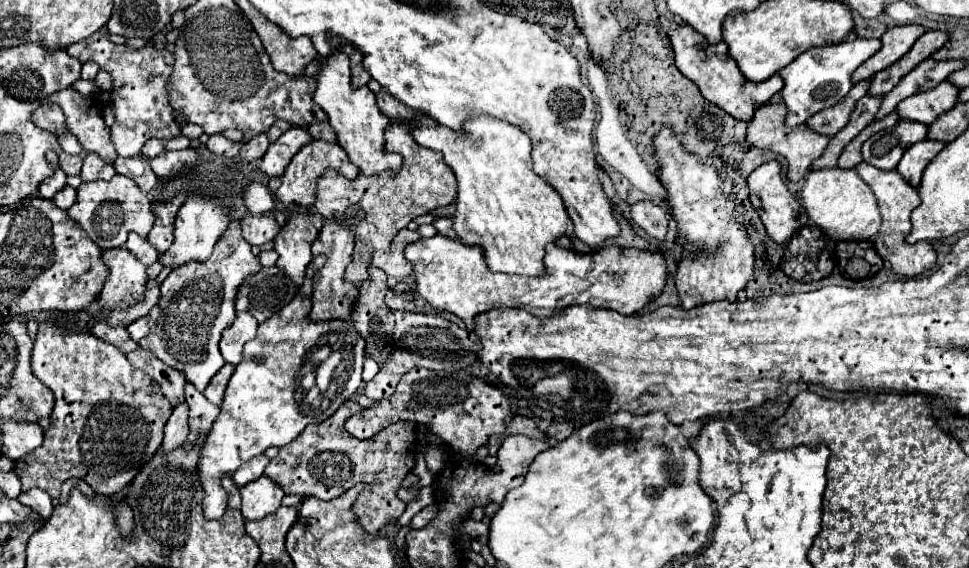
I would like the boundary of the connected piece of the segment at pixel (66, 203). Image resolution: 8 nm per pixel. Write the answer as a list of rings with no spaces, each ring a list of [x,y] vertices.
[[[64,187],[62,191],[58,191],[58,193],[52,197],[52,201],[54,201],[56,207],[60,207],[60,209],[66,211],[66,209],[72,207],[74,201],[76,201],[76,189],[72,189],[72,187]]]

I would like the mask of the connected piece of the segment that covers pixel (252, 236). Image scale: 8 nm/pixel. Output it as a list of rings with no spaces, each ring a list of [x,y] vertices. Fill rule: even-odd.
[[[248,215],[242,219],[242,237],[252,245],[264,245],[272,241],[280,231],[280,225],[272,215]]]

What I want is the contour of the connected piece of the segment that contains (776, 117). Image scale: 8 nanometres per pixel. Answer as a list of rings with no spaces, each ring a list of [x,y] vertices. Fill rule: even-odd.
[[[768,103],[768,105],[758,107],[754,119],[748,123],[748,143],[752,143],[754,147],[770,149],[770,151],[782,155],[788,161],[788,179],[800,181],[810,171],[812,161],[822,155],[830,137],[818,135],[816,131],[808,131],[808,127],[804,127],[804,125],[802,127],[786,127],[784,119],[786,119],[786,105],[784,103],[774,103],[774,105]]]

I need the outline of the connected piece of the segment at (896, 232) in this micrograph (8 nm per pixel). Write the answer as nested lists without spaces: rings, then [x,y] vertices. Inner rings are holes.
[[[860,163],[856,167],[856,171],[868,183],[868,187],[872,189],[872,193],[878,199],[878,207],[880,207],[880,215],[882,215],[882,225],[880,225],[878,235],[872,239],[878,255],[884,261],[890,263],[894,273],[904,275],[904,277],[916,277],[916,275],[932,269],[934,263],[936,263],[936,251],[934,251],[932,243],[924,243],[924,241],[920,241],[916,245],[908,245],[906,243],[906,237],[908,237],[908,233],[912,229],[910,213],[912,213],[912,209],[916,209],[920,205],[918,191],[912,189],[910,183],[906,183],[896,169],[894,171],[882,171],[882,169],[874,169],[870,163]]]

